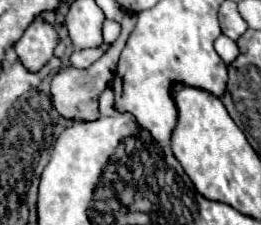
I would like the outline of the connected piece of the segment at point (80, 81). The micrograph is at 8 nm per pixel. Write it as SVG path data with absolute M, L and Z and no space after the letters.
M124 28L122 36L106 50L106 54L96 60L96 64L92 64L90 68L86 70L78 70L78 68L64 68L60 70L58 74L54 74L54 80L52 80L52 104L54 108L58 110L60 116L64 118L70 118L70 120L82 120L82 122L92 122L92 120L98 120L100 118L100 110L98 110L98 100L100 100L100 94L104 92L106 88L106 82L114 78L114 70L116 70L116 62L118 62L118 56L122 52L122 46L126 42L126 34L128 34L130 28Z

